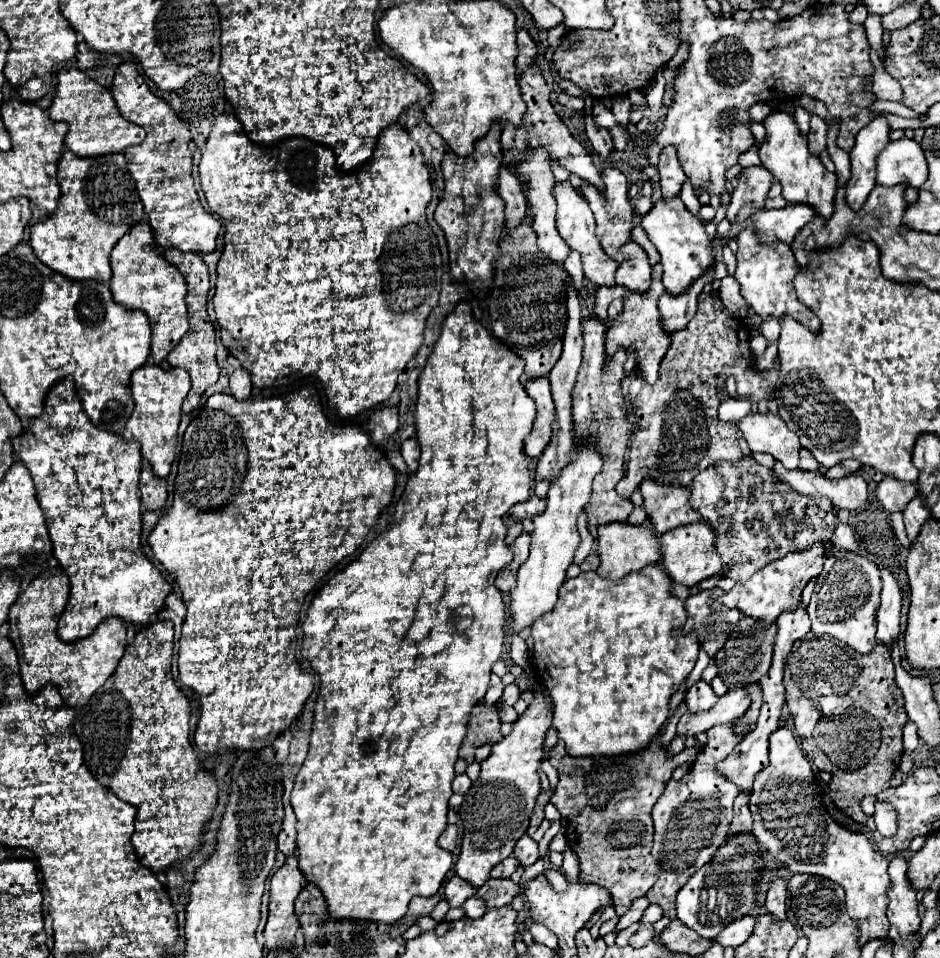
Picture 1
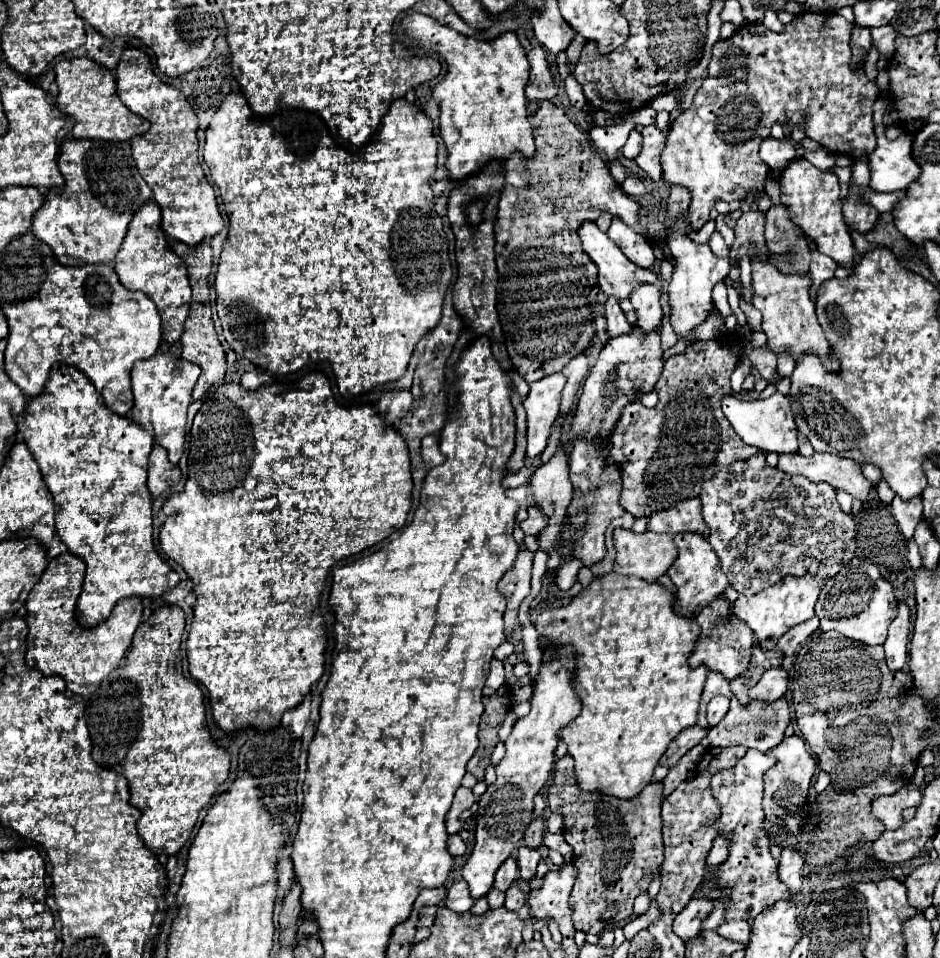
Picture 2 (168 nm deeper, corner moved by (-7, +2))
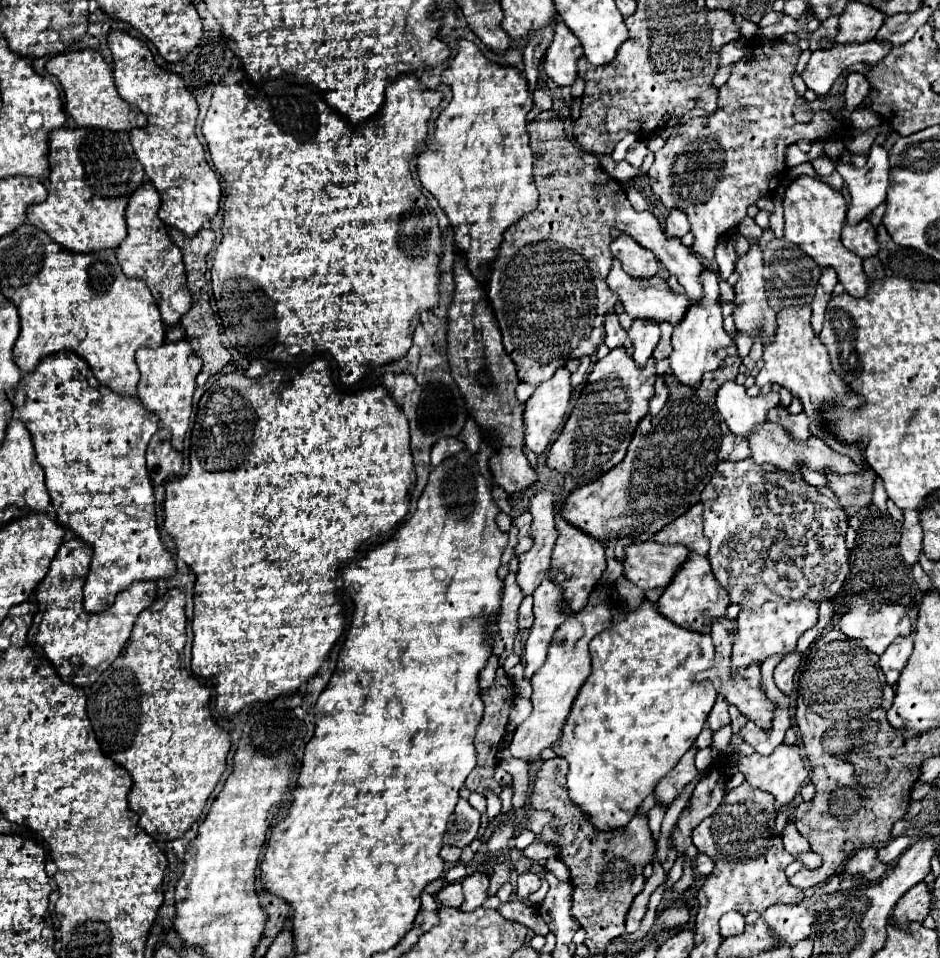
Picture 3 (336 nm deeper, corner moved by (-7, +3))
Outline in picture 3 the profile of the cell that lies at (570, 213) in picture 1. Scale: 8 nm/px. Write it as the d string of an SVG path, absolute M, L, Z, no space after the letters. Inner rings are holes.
M612 259L612 269L606 277L608 287L620 297L624 311L632 317L632 319L654 319L654 321L670 321L672 325L676 325L686 309L688 309L688 297L686 295L678 295L674 293L668 283L662 277L650 277L650 279L636 279L636 277L628 277L620 265L620 261Z

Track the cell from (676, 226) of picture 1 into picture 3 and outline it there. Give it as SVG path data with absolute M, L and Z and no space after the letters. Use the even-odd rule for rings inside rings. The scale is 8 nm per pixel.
M706 267L704 273L700 273L700 285L704 289L704 297L700 301L692 301L688 305L688 313L684 315L684 319L674 327L674 335L672 335L674 351L670 353L670 373L674 373L676 379L684 385L698 385L704 371L714 371L728 355L738 355L738 349L730 333L726 333L722 327L718 283L720 283L720 275Z

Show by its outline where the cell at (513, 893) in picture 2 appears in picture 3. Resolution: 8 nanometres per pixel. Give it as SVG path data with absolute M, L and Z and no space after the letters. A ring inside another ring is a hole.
M516 899L516 901L506 901L498 907L498 911L510 919L510 921L516 921L516 923L522 923L526 925L528 929L532 929L536 935L546 935L548 933L548 925L538 917L536 909L530 907L528 903Z

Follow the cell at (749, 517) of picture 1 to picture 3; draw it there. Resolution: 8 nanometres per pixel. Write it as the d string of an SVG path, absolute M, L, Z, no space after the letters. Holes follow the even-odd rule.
M752 459L724 461L716 467L710 483L702 493L704 503L704 537L710 541L708 559L722 587L728 589L730 601L742 609L760 607L764 601L788 601L808 595L814 603L828 601L840 591L848 575L846 529L848 515L816 487L808 485L800 473L766 473Z

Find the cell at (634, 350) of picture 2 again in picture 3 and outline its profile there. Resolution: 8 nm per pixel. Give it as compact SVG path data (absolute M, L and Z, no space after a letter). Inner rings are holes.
M612 349L604 359L596 361L574 411L548 453L548 467L570 473L578 485L584 485L618 465L626 455L638 421L648 415L648 401L654 395L654 381L658 379L654 365L654 357L644 367L634 365L626 349Z

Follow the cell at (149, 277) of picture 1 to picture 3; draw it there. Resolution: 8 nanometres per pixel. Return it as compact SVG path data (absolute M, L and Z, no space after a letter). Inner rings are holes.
M144 183L140 189L136 189L136 193L130 199L128 209L126 209L128 237L116 249L116 257L118 257L118 263L126 277L140 279L148 285L150 293L154 295L154 299L160 307L166 327L174 327L180 323L180 317L190 309L192 299L190 299L190 291L186 287L182 253L170 241L168 229L158 217L158 209L160 209L160 197L158 197L158 191L150 183Z

